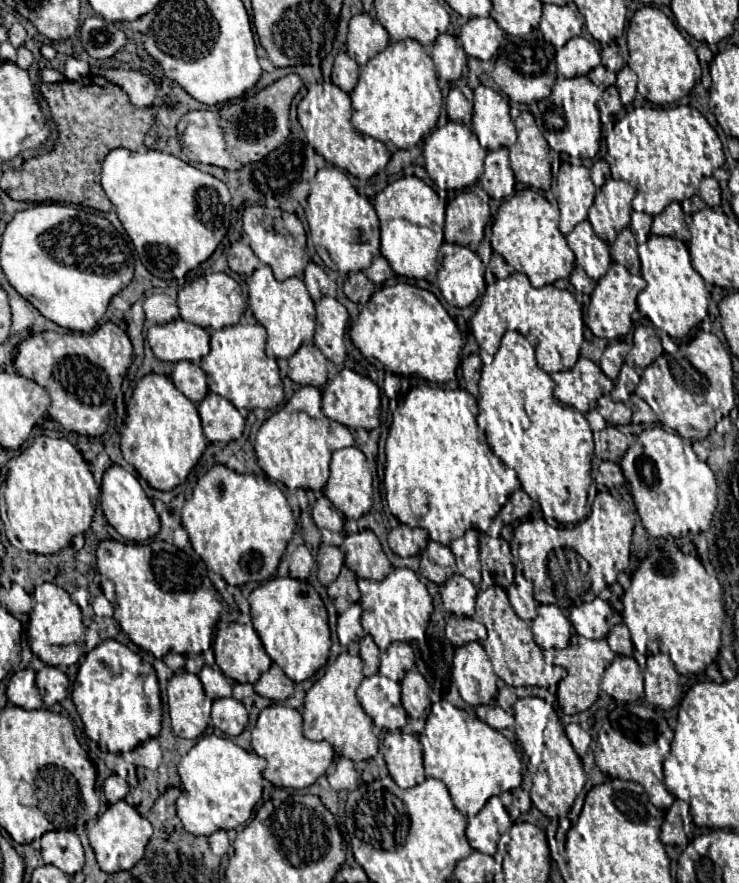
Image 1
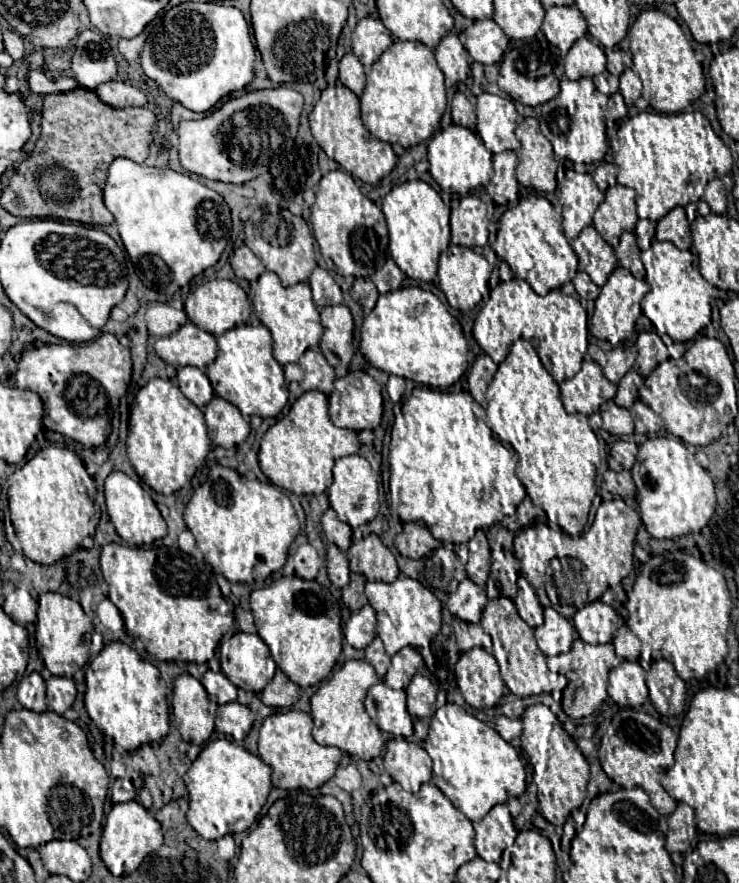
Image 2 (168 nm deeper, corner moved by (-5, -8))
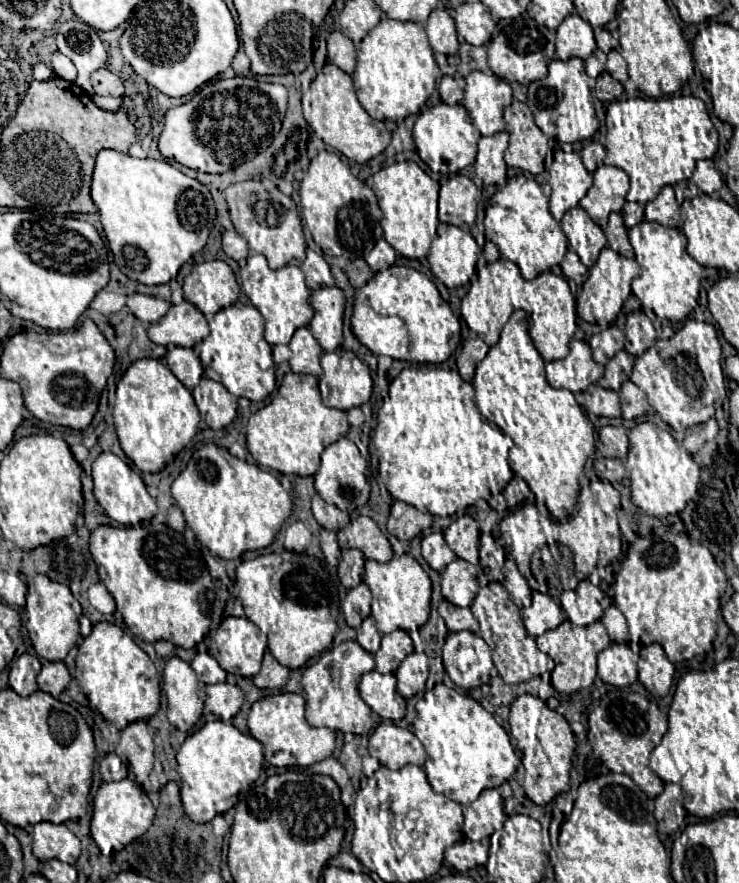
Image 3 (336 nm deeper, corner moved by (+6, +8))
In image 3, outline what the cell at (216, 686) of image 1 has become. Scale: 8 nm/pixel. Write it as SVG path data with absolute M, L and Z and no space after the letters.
M198 652L190 664L194 672L198 674L198 680L204 684L220 684L226 680L226 672L220 668L220 664L206 652Z

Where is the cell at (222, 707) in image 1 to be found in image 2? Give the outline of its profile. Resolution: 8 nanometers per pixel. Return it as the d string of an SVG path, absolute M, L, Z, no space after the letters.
M229 702L217 708L215 726L219 732L231 736L235 742L241 744L253 726L253 714L247 706L239 702Z

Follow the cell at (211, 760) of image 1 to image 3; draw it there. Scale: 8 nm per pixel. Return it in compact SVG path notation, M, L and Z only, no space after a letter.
M220 720L206 722L200 730L190 734L180 746L178 754L180 794L184 788L184 812L196 824L210 822L216 814L230 810L238 796L244 794L260 776L262 770L262 744L248 734L242 734L232 724Z

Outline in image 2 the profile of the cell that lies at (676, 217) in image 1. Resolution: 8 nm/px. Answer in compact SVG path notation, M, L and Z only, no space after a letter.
M681 206L673 208L667 216L663 216L663 218L657 222L655 239L673 242L679 250L689 250L689 248L691 248L689 222L687 222L685 210L683 210Z

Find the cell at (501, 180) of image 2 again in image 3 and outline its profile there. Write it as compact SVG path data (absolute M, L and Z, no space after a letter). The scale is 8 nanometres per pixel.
M498 132L488 138L480 138L478 156L474 162L476 176L486 184L502 188L506 184L506 162L504 152L508 148L508 132Z

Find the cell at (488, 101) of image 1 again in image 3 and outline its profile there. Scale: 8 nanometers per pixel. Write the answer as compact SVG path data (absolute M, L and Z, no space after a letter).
M470 72L466 76L464 106L482 136L492 136L504 130L504 108L512 102L512 88L498 76Z

